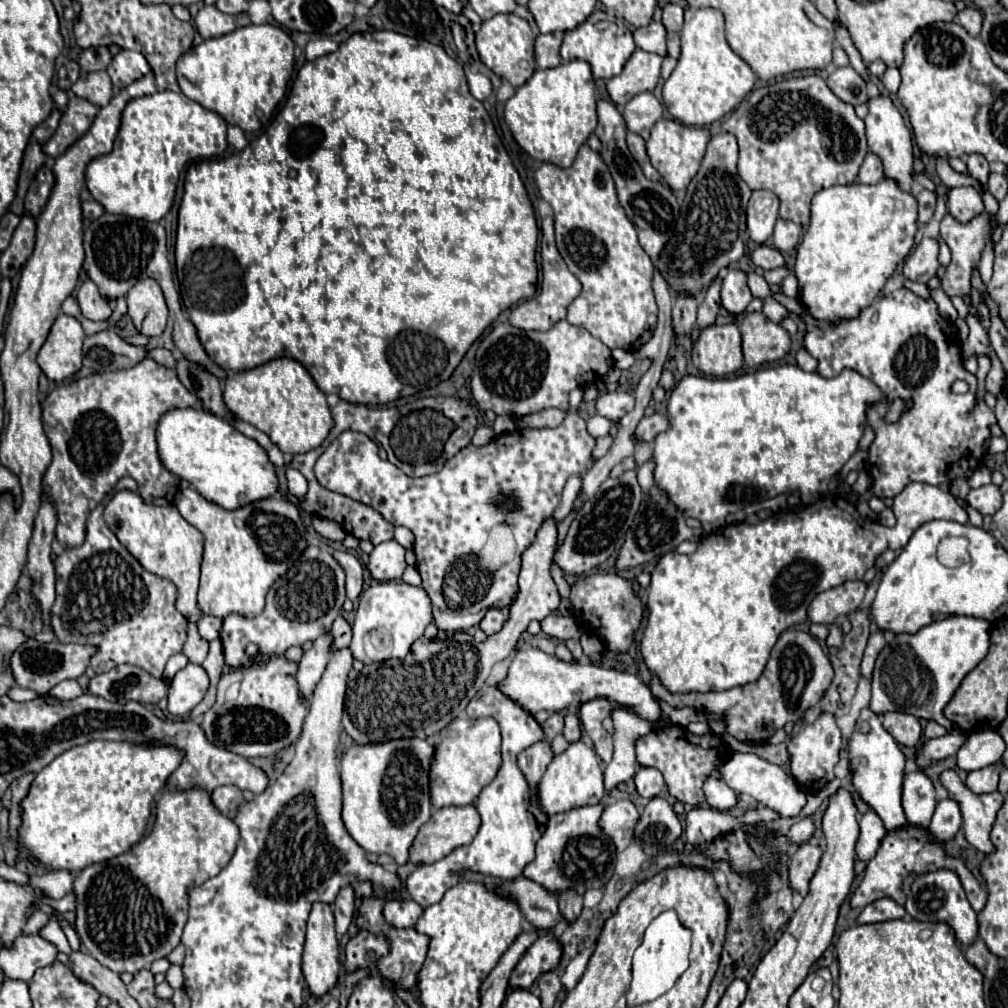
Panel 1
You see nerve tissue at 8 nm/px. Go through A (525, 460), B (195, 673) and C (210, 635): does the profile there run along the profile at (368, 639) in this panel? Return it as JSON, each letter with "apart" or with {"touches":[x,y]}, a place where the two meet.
{"A":{"touches":[430,600]},"B":"apart","C":"apart"}

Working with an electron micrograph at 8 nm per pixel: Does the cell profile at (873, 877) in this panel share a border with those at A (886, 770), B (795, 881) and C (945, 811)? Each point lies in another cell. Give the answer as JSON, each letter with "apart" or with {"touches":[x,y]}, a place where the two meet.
{"A":{"touches":[898,828]},"B":"apart","C":{"touches":[933,837]}}

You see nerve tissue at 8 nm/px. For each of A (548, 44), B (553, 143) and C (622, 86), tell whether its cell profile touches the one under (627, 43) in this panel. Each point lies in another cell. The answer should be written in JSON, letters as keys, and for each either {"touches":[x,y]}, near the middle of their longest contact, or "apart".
{"A":{"touches":[560,47]},"B":{"touches":[585,63]},"C":{"touches":[623,66]}}

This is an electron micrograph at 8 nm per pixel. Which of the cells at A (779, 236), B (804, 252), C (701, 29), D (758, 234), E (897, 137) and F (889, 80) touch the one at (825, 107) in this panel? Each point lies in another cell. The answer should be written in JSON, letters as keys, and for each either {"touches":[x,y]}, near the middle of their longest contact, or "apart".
{"A":{"touches":[793,222]},"B":{"touches":[820,190]},"C":{"touches":[739,104]},"D":{"touches":[774,194]},"E":{"touches":[865,135]},"F":"apart"}

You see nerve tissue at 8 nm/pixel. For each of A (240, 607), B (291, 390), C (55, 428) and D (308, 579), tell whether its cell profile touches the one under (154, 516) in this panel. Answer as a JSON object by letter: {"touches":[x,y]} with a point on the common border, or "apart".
{"A":{"touches":[202,553]},"B":"apart","C":{"touches":[152,502]},"D":"apart"}

